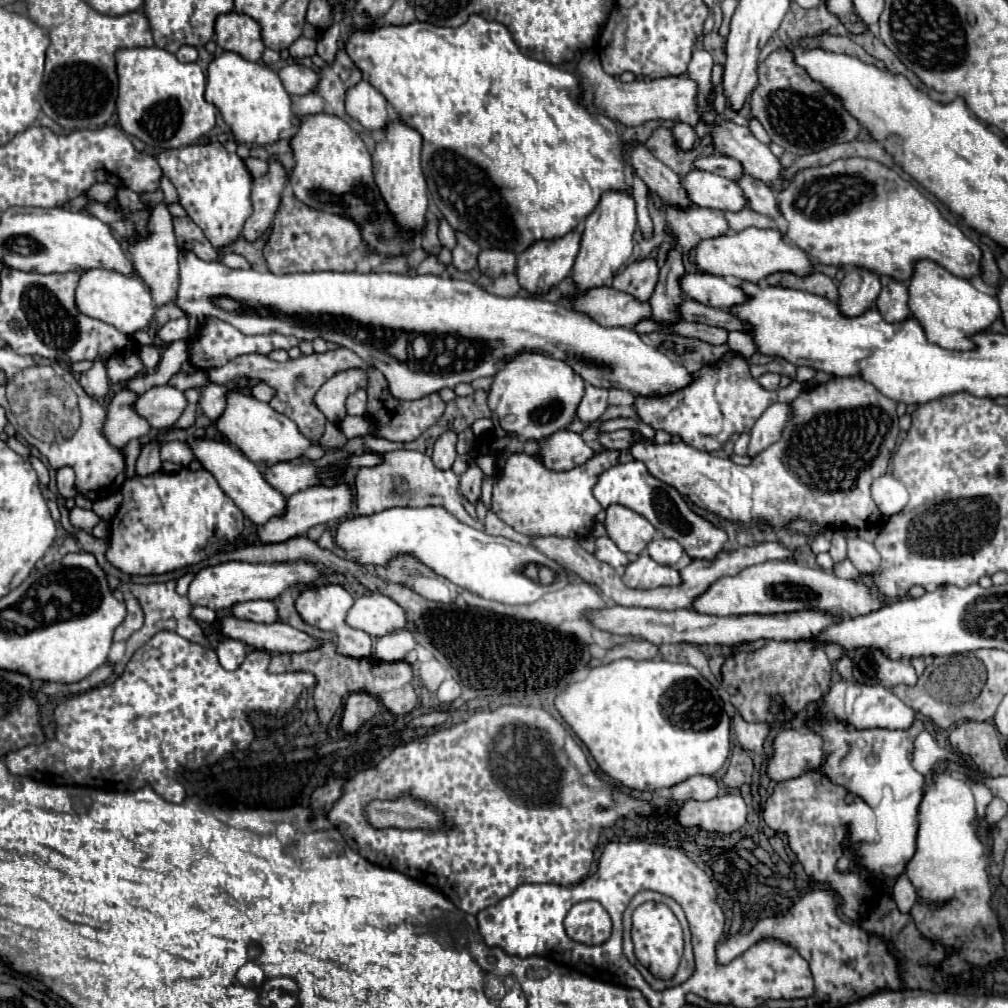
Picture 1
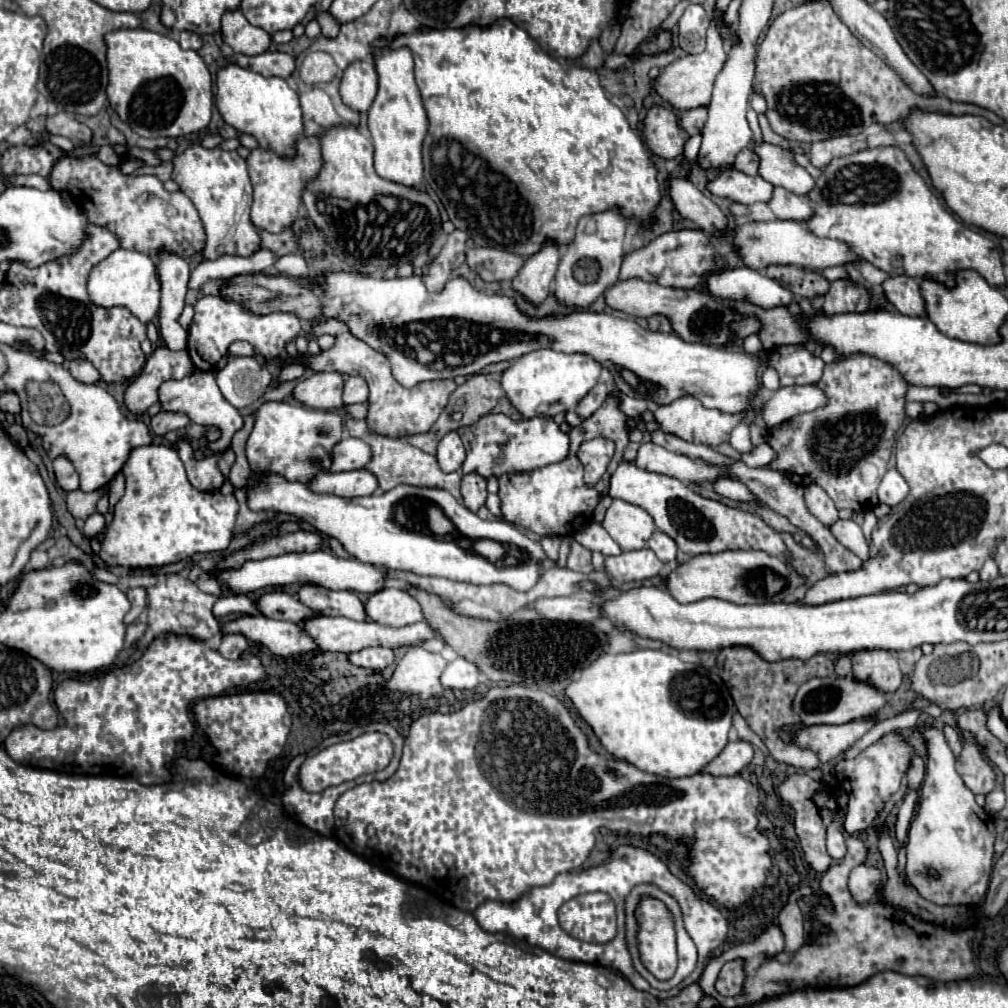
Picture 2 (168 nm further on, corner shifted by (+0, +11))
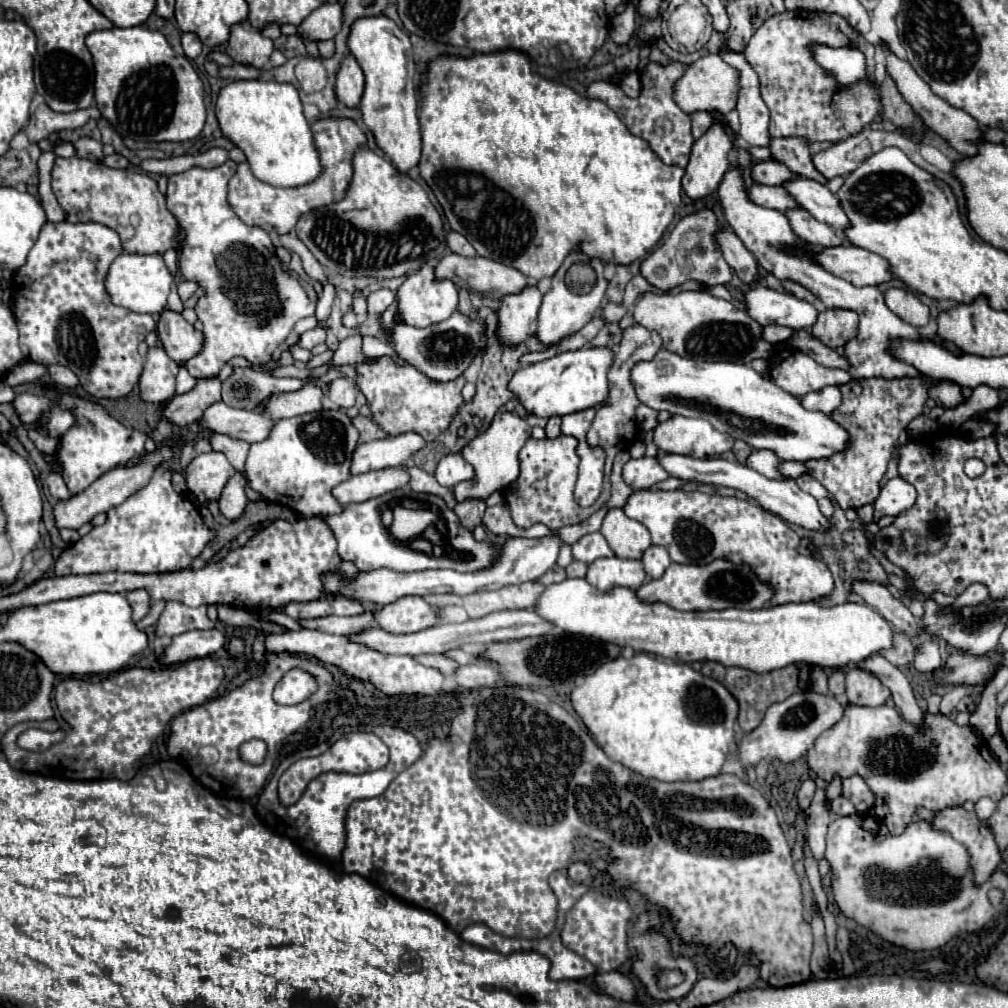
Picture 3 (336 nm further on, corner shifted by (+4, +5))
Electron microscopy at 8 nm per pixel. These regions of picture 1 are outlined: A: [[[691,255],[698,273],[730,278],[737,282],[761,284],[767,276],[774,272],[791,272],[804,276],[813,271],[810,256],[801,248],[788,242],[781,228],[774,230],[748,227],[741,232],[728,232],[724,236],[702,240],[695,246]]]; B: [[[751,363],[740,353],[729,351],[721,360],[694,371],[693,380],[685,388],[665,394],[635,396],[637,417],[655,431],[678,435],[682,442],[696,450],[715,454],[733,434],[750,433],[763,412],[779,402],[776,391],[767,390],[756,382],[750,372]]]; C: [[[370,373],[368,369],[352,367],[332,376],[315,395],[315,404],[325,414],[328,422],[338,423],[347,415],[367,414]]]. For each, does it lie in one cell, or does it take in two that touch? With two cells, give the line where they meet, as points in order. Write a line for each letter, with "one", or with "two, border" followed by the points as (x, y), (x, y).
A: one
B: one
C: two, border (366, 390), (357, 389), (346, 399), (345, 411), (348, 414)

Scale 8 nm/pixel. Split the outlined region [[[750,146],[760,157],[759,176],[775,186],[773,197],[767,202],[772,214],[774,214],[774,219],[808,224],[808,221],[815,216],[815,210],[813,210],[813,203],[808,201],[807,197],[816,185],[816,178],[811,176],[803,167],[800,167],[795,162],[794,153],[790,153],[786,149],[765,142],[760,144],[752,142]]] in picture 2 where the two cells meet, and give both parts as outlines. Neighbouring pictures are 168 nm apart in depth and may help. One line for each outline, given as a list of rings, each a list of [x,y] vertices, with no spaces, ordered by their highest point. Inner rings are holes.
[[[752,142],[750,146],[760,157],[759,176],[776,187],[800,197],[808,197],[816,185],[816,178],[795,162],[794,153],[765,142]]]
[[[776,187],[773,197],[767,202],[768,207],[774,214],[776,220],[797,221],[797,223],[808,224],[815,216],[813,203],[805,197],[790,193],[787,189]]]

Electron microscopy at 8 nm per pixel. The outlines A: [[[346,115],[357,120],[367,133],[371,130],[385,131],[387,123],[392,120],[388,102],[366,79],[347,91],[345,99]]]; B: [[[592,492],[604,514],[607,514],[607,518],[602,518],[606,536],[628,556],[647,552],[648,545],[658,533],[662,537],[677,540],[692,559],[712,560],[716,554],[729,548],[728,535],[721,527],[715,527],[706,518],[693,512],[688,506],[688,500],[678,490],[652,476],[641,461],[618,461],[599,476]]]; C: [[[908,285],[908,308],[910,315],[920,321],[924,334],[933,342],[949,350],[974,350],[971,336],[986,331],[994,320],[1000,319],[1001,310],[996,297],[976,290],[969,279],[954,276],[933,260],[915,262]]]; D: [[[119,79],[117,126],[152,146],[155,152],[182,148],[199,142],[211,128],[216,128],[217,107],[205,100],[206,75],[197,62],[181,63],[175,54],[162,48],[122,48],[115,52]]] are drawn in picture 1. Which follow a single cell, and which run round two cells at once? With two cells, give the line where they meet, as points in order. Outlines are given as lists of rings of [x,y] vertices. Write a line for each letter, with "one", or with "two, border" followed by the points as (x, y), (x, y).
A: one
B: two, border (603, 510), (611, 503), (620, 503), (640, 513), (658, 532)
C: one
D: one

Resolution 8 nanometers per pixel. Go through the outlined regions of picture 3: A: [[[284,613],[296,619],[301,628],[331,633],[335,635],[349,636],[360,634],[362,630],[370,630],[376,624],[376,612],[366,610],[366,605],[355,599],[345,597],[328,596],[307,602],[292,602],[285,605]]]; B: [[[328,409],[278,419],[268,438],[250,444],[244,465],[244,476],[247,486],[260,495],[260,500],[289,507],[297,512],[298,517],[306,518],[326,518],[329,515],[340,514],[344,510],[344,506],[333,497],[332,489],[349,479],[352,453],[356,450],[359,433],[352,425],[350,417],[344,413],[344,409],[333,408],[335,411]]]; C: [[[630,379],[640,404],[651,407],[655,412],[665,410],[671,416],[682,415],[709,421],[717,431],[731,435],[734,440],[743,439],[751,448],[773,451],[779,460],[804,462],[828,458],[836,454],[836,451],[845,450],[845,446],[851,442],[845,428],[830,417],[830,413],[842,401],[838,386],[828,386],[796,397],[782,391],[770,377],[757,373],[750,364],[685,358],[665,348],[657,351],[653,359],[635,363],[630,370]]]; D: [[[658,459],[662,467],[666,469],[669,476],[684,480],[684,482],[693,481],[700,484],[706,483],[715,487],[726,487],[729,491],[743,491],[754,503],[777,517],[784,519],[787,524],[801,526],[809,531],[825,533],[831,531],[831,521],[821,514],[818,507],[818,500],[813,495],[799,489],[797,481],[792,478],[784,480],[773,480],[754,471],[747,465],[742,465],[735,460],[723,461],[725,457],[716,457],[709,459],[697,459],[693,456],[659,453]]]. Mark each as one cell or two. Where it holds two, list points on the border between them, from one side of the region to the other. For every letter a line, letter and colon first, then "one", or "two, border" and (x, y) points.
A: two, border (366, 610), (352, 616), (325, 615), (299, 617), (296, 619)
B: one
C: two, border (800, 397), (799, 401), (808, 410), (819, 410), (829, 414)
D: one

